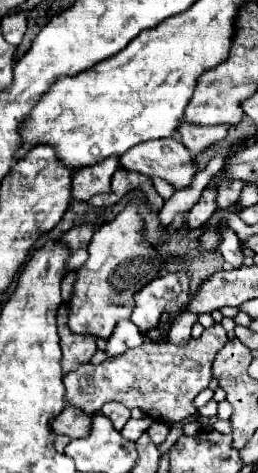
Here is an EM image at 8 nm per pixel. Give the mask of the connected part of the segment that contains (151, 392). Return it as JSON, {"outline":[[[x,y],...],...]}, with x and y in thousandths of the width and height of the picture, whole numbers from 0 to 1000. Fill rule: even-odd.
{"outline":[[[833,685],[787,698],[779,715],[740,715],[717,736],[678,732],[671,723],[562,723],[539,736],[492,740],[484,748],[422,757],[376,774],[337,765],[329,774],[306,774],[291,786],[267,786],[244,799],[260,858],[298,858],[322,875],[368,879],[391,871],[399,854],[461,850],[492,863],[554,867],[562,879],[609,892],[702,892],[733,879],[764,879],[771,871],[748,846],[810,816],[826,799],[818,770],[833,761],[833,748],[872,727],[880,702],[857,685]]]}

